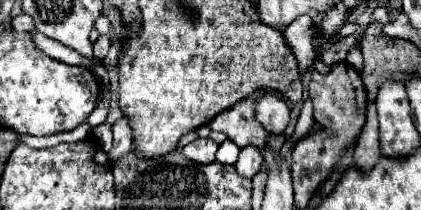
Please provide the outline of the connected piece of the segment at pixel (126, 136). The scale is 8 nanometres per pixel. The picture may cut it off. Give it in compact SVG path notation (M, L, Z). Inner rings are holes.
M122 115L112 125L112 131L114 131L114 147L108 153L110 161L116 159L116 157L122 157L124 153L134 149L134 133L132 133L132 127L130 127L130 119L126 115Z

